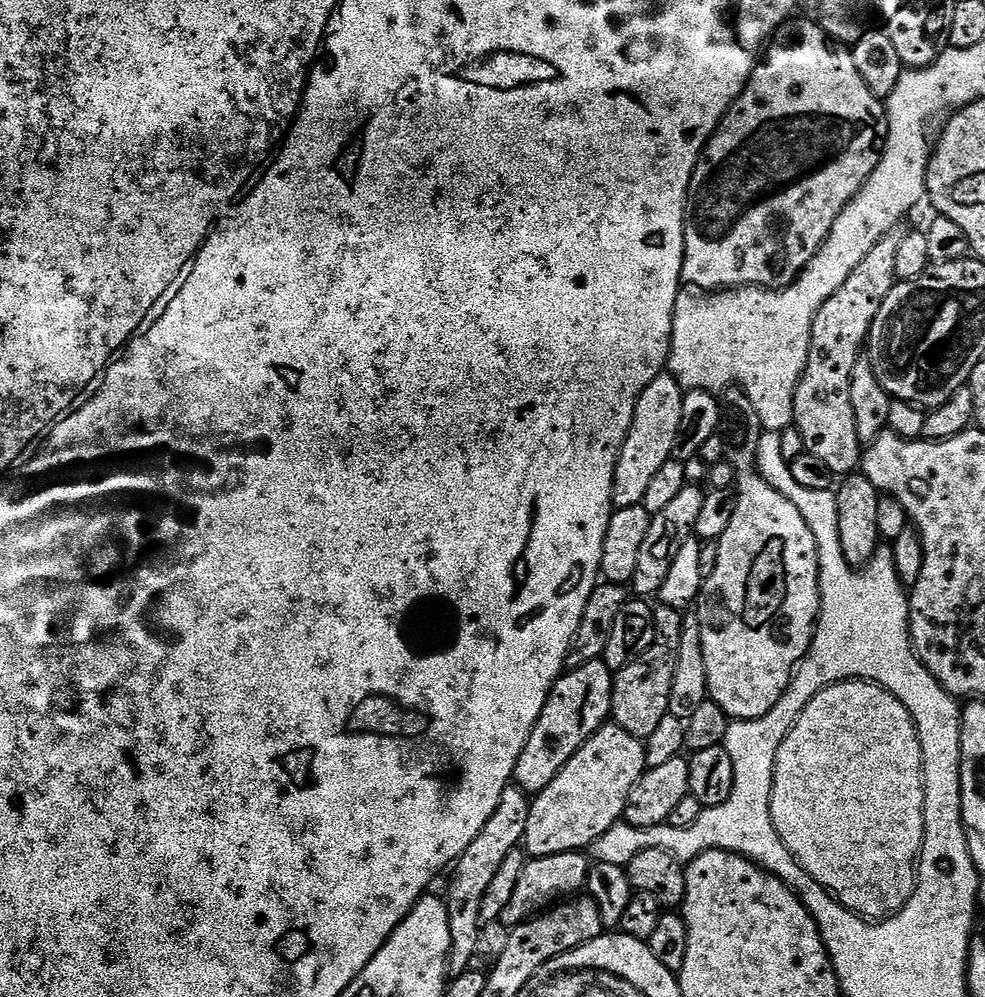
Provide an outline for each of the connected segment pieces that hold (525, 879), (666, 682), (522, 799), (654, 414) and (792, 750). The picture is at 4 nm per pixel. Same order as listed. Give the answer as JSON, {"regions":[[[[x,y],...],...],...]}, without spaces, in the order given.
{"regions":[[[[583,851],[529,859],[518,877],[518,886],[514,886],[514,894],[511,895],[506,910],[502,910],[499,923],[505,924],[505,929],[514,929],[524,921],[531,920],[532,917],[553,907],[557,902],[583,893],[588,882],[589,867],[589,857]]],[[[660,606],[653,611],[652,617],[656,627],[656,641],[625,668],[619,669],[612,678],[611,719],[622,726],[626,734],[637,736],[642,741],[654,734],[662,718],[669,716],[670,686],[674,686],[674,670],[684,625],[684,616],[679,608]]],[[[515,786],[502,790],[502,798],[498,798],[498,806],[494,806],[494,814],[490,814],[490,822],[482,826],[478,838],[474,838],[474,842],[466,846],[466,850],[451,869],[452,881],[449,879],[446,884],[446,903],[452,943],[448,955],[448,971],[452,976],[461,976],[463,972],[473,967],[472,959],[480,948],[482,898],[486,898],[486,890],[494,874],[498,874],[498,866],[502,866],[502,858],[506,858],[506,854],[515,852],[521,847],[531,809],[532,800],[529,793]]],[[[670,374],[656,376],[650,382],[650,386],[646,386],[646,390],[642,390],[642,394],[636,400],[636,413],[614,470],[613,509],[643,504],[646,489],[650,486],[654,474],[658,474],[659,467],[672,459],[672,447],[674,438],[678,434],[684,393],[685,389],[681,388],[680,383]]],[[[843,680],[841,684],[832,684],[823,688],[809,704],[804,707],[798,722],[786,734],[782,746],[776,751],[774,762],[774,782],[770,798],[770,814],[778,838],[790,850],[790,854],[842,906],[846,906],[858,918],[869,922],[879,922],[900,912],[902,906],[914,894],[918,879],[918,861],[924,845],[924,767],[922,766],[922,746],[918,742],[918,730],[902,702],[894,698],[884,688],[866,680]]]]}

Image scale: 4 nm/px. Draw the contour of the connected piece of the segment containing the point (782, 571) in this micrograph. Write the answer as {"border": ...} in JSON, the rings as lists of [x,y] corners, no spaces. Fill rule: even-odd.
{"border":[[[724,390],[719,393],[718,399],[722,413],[718,435],[722,438],[724,460],[736,471],[736,484],[734,483],[736,509],[734,510],[734,518],[730,518],[730,526],[726,526],[726,530],[720,535],[718,558],[714,570],[709,576],[705,576],[703,584],[700,585],[700,594],[694,605],[694,615],[696,621],[700,623],[702,658],[706,662],[709,697],[732,720],[753,720],[754,718],[762,718],[762,714],[774,710],[778,698],[782,698],[786,686],[792,680],[796,665],[808,653],[808,647],[812,645],[812,636],[816,632],[816,620],[820,616],[820,563],[818,562],[814,534],[810,534],[810,526],[806,526],[802,514],[798,514],[798,506],[794,506],[794,502],[790,502],[785,496],[778,494],[778,490],[771,488],[760,476],[760,471],[756,469],[756,451],[762,429],[754,406],[750,406],[750,398],[746,398],[746,394],[739,390]]]}

